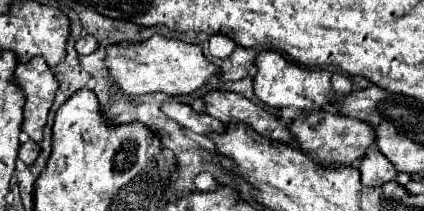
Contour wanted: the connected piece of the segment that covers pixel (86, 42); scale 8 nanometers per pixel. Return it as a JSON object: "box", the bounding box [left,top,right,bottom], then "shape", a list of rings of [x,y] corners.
{"box":[75,35,99,55],"shape":[[[93,35],[81,37],[81,39],[77,41],[77,45],[75,45],[75,49],[77,49],[79,55],[89,55],[91,51],[95,51],[95,47],[99,47],[99,43],[97,43],[97,39],[95,39]]]}

